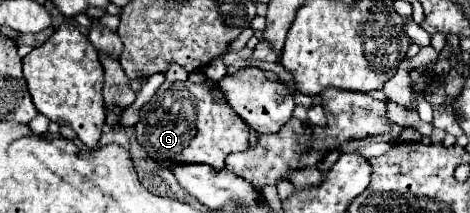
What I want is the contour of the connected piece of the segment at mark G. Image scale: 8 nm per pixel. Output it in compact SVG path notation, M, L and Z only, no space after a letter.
M192 81L164 83L152 101L148 101L140 111L140 121L134 127L138 143L146 149L150 159L162 167L170 165L196 165L206 163L216 171L226 169L226 157L230 153L248 149L248 127L230 111L226 99L208 83L194 85Z

